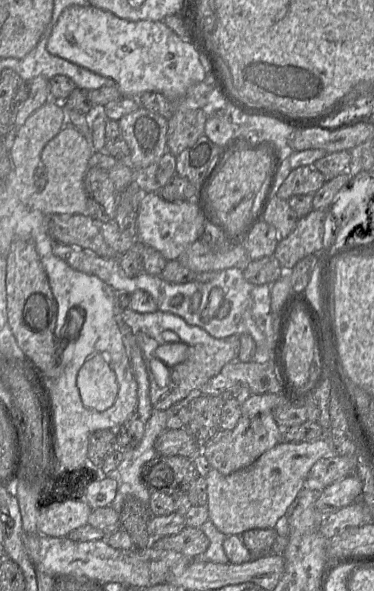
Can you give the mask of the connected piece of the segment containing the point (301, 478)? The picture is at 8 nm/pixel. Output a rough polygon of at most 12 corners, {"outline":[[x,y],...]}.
{"outline":[[327,439],[281,441],[250,466],[205,477],[225,534],[279,527]]}

